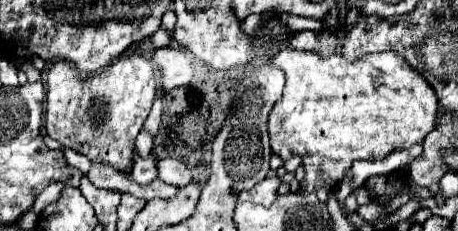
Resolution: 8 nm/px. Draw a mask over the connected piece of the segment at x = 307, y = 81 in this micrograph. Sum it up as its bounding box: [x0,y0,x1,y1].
[268,48,438,203]

